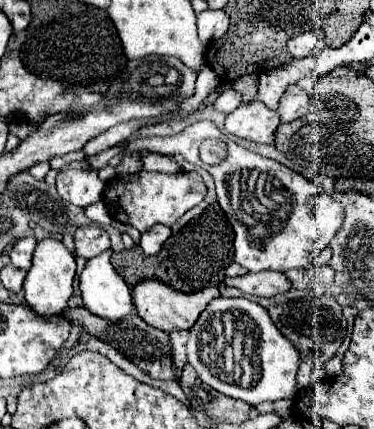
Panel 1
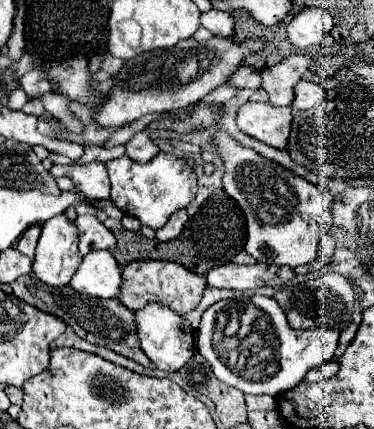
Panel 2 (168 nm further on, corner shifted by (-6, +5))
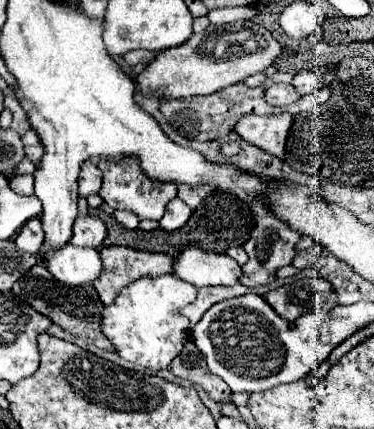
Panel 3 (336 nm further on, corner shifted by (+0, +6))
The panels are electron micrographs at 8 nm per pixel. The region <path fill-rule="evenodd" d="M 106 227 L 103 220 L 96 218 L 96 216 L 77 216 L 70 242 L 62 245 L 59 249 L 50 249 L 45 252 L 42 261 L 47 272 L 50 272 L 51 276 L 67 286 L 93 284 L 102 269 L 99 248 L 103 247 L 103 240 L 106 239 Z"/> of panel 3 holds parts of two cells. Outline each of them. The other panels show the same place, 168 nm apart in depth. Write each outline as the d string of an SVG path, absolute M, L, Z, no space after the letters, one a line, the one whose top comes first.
M77 216L73 225L71 244L75 246L99 249L106 239L107 226L96 216Z
M71 242L62 245L59 249L47 250L42 261L51 276L54 276L60 283L73 287L74 285L93 284L102 269L99 249L75 246Z

